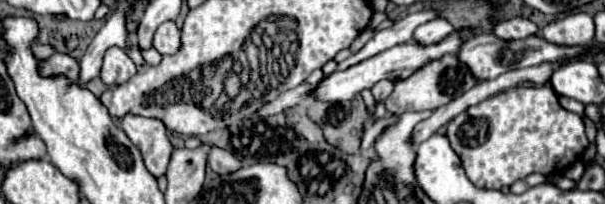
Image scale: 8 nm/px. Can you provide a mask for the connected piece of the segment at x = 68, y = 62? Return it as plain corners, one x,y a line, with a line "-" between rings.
53,54
51,58
39,62
39,74
43,78
65,76
71,82
75,82
77,80
77,60
73,60
67,54

